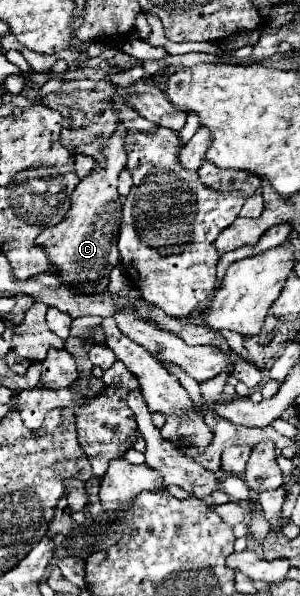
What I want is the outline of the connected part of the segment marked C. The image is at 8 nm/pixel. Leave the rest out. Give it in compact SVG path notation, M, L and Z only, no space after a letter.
M119 122L117 130L105 140L101 154L105 156L105 164L97 164L85 176L71 196L71 208L61 224L49 228L49 232L41 232L37 244L45 246L53 264L53 270L61 274L63 284L69 284L73 290L81 294L97 294L105 292L109 284L109 270L119 264L117 252L117 232L121 226L121 200L117 192L119 172L127 164L125 152L125 126Z

